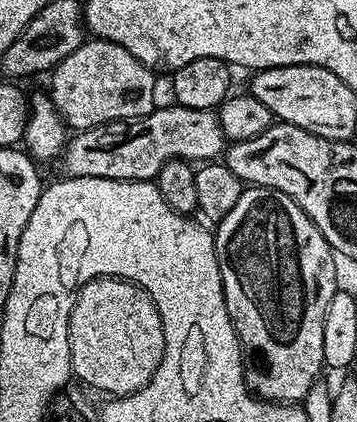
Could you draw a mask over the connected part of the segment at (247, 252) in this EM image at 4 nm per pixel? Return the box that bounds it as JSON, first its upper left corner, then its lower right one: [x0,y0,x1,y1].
[213,186,337,404]

